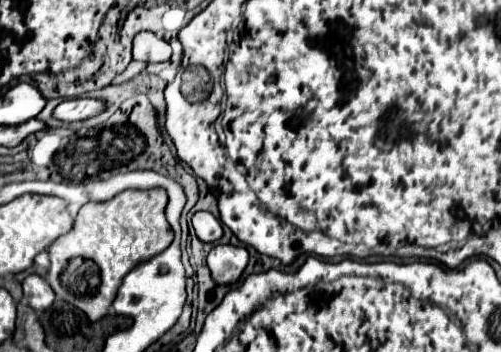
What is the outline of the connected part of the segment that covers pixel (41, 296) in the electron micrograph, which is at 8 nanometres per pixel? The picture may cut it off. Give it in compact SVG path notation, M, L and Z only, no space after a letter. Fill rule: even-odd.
M29 274L25 278L25 282L23 282L23 294L29 300L29 306L33 310L37 310L37 312L47 310L53 304L53 298L55 298L53 288L39 274Z

